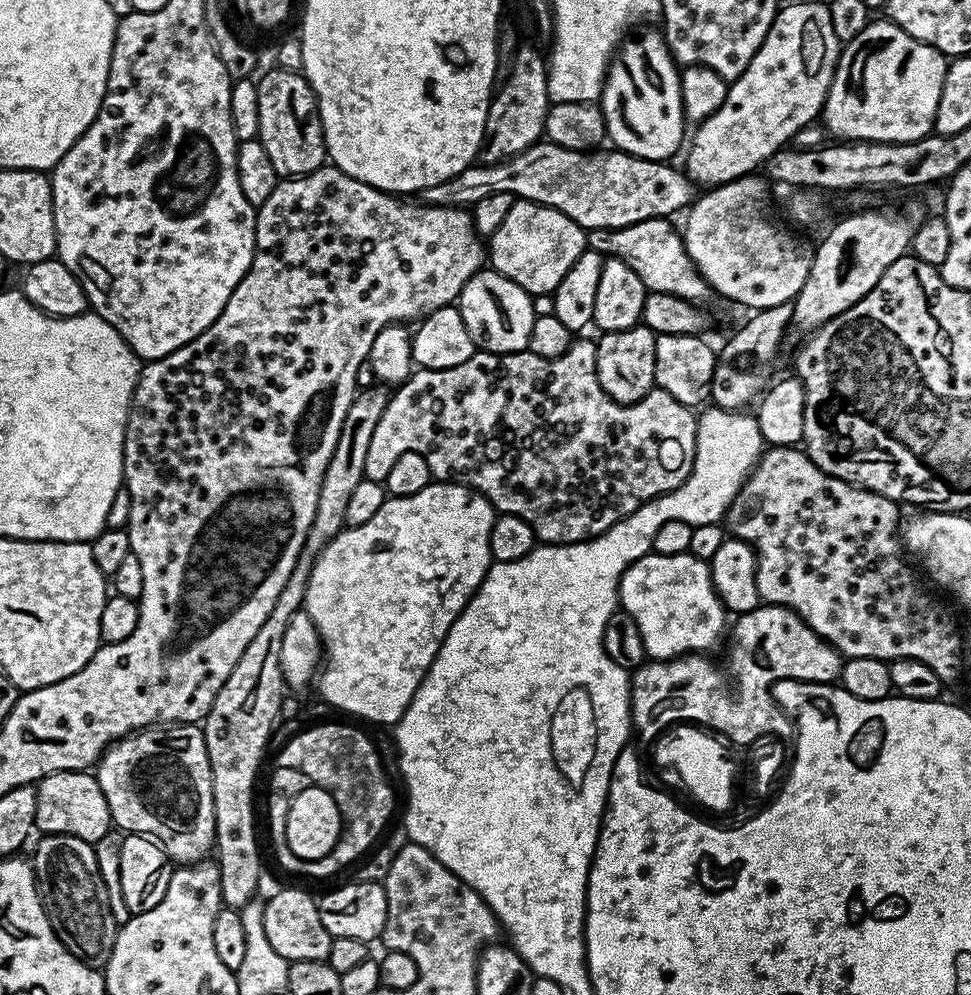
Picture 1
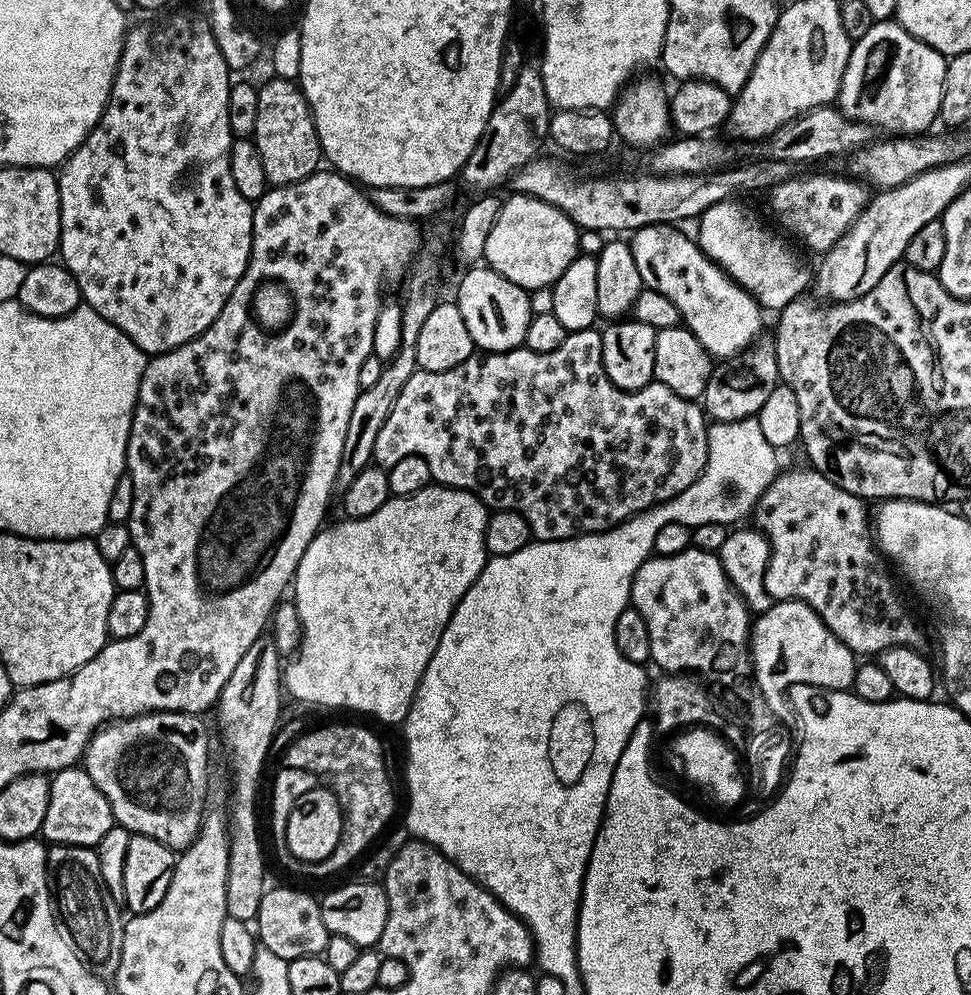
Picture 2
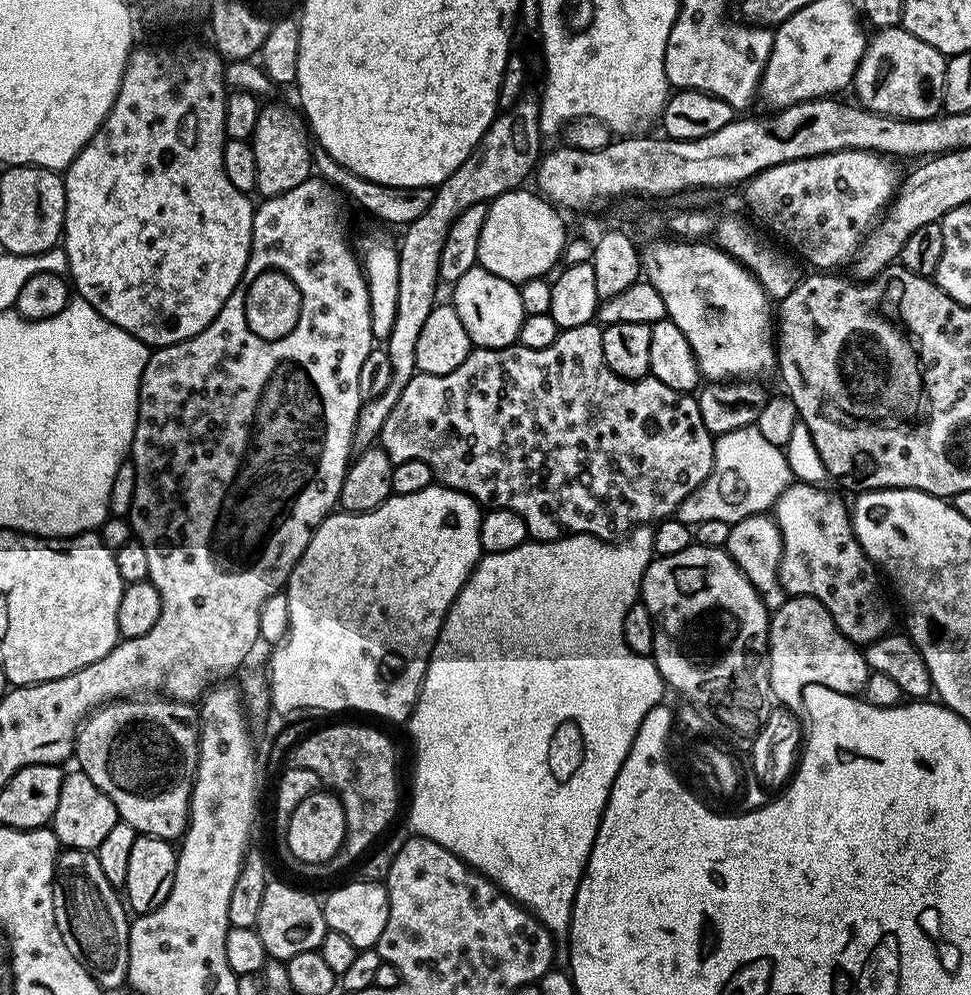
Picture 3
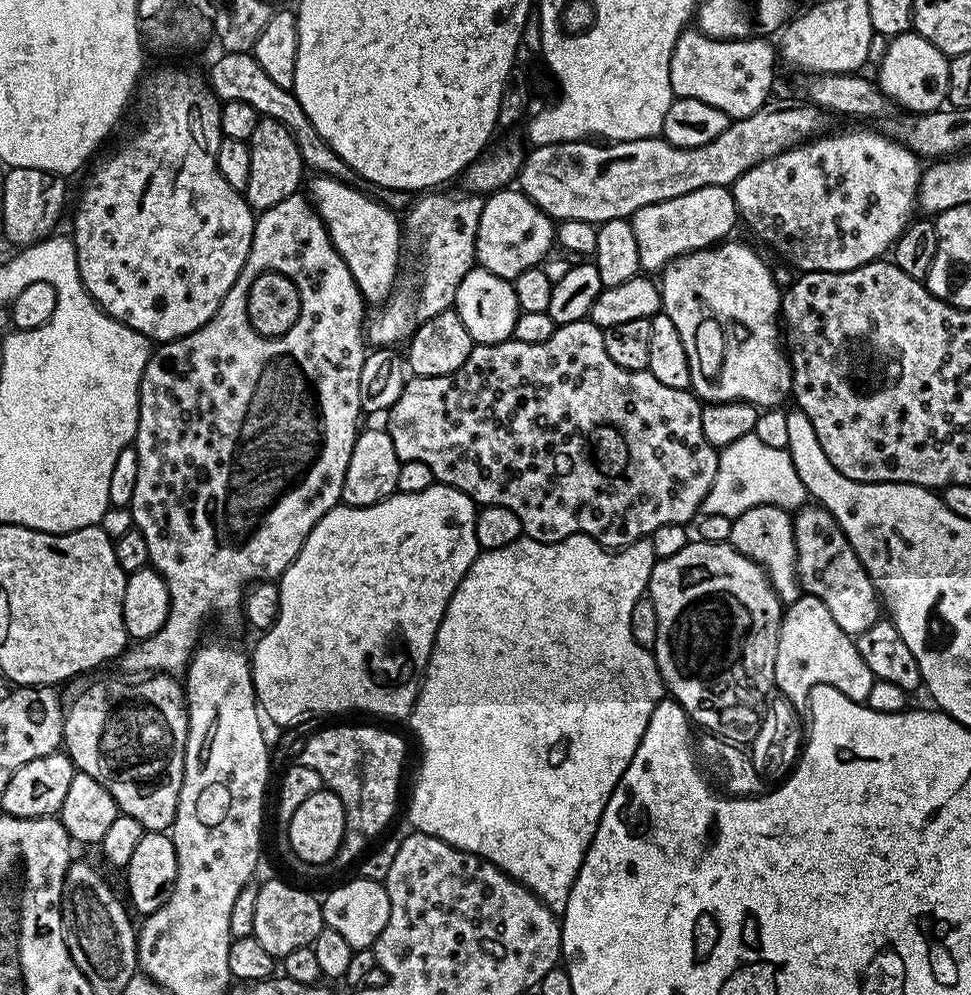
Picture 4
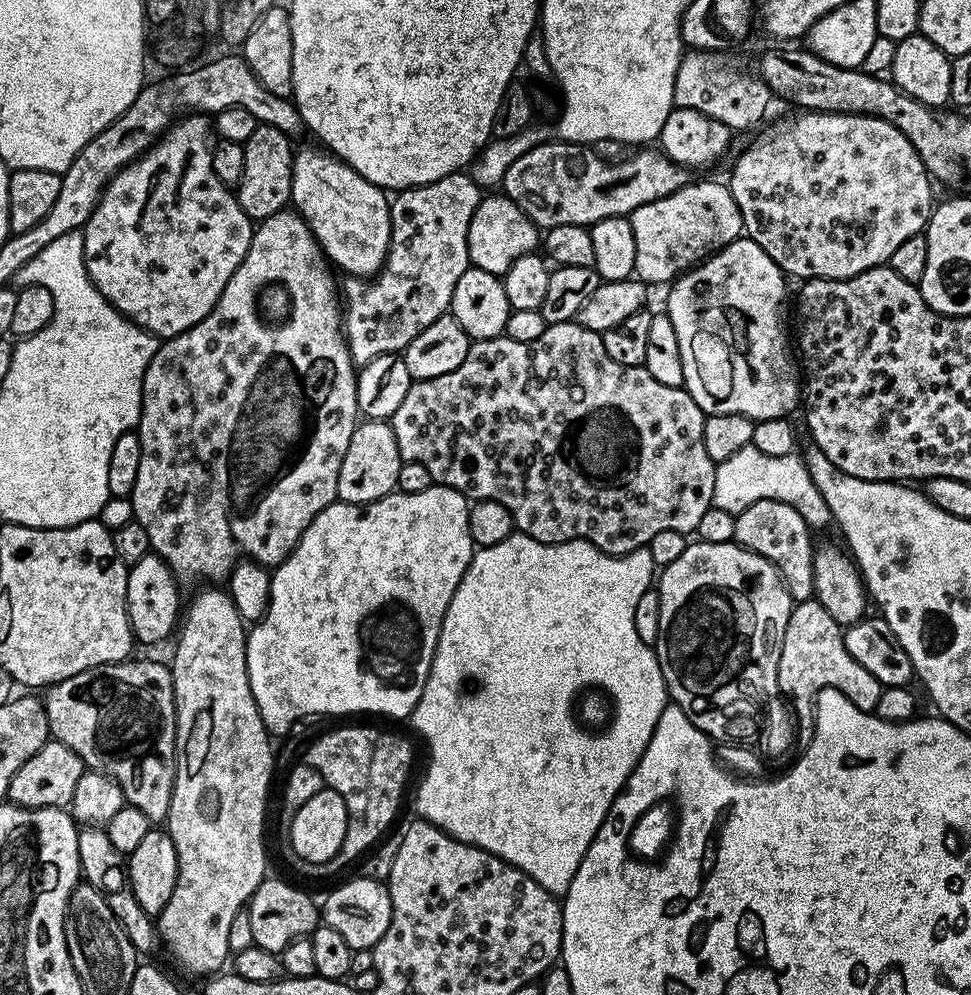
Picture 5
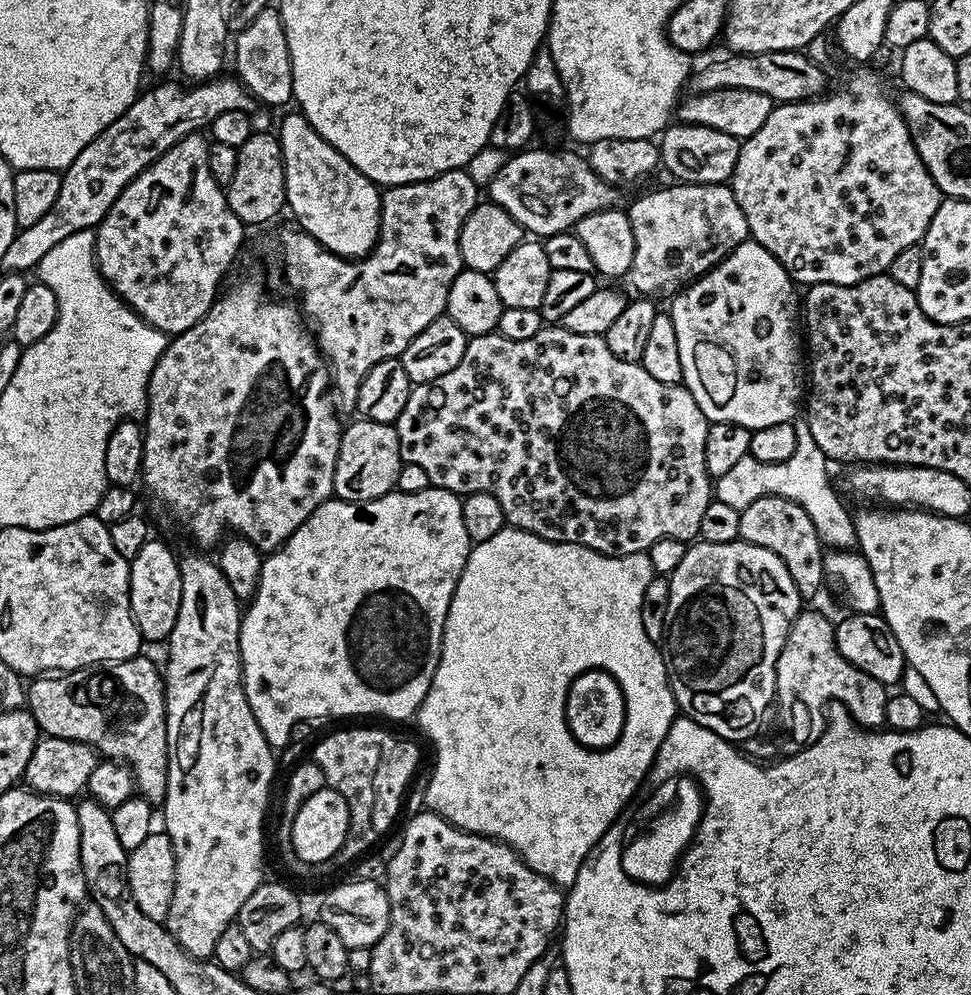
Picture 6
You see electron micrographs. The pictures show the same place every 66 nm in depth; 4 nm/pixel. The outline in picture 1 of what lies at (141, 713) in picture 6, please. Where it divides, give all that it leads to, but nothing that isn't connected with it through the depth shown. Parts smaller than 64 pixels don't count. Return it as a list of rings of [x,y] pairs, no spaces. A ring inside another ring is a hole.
[[[153,726],[146,734],[129,734],[108,745],[94,768],[98,786],[106,794],[113,825],[125,834],[151,836],[177,865],[195,864],[213,851],[216,843],[212,771],[200,726]]]

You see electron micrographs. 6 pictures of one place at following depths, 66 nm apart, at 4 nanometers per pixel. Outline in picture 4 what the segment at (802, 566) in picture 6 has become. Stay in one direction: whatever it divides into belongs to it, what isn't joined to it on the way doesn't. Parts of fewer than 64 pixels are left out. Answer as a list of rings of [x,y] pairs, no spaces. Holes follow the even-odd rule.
[[[759,504],[733,519],[727,539],[734,550],[762,569],[774,594],[784,606],[798,602],[802,594],[800,579],[796,576],[796,543],[792,521],[793,517],[785,509],[775,508],[772,504]]]

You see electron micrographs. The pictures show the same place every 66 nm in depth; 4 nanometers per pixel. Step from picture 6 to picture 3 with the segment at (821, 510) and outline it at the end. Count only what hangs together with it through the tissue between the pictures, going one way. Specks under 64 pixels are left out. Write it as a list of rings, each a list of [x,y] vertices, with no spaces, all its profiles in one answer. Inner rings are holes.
[[[754,426],[730,430],[730,434],[715,437],[714,462],[706,482],[680,503],[674,516],[689,526],[715,520],[733,525],[747,516],[767,513],[793,480],[784,448],[774,446]]]

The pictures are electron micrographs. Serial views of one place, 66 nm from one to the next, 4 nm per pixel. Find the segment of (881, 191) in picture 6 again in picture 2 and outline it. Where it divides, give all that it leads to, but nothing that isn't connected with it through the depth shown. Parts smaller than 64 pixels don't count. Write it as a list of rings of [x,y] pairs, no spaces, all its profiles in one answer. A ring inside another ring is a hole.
[[[812,172],[809,176],[794,174],[789,180],[783,180],[767,193],[768,204],[772,207],[777,222],[781,224],[779,227],[789,237],[797,236],[815,254],[830,251],[838,238],[846,234],[846,230],[856,221],[870,199],[869,189],[859,179],[848,176],[835,176],[832,172]]]

